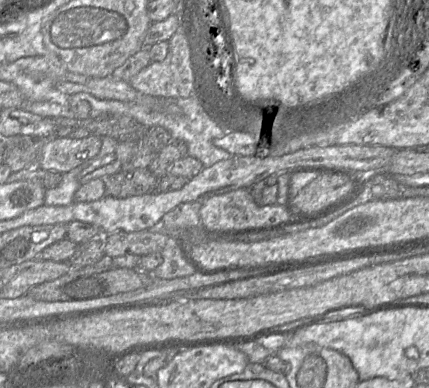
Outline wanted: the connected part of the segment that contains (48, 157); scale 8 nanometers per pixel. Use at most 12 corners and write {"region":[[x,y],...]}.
{"region":[[55,135],[38,169],[67,173],[97,156],[102,138]]}

